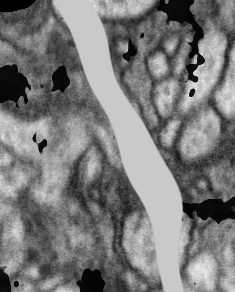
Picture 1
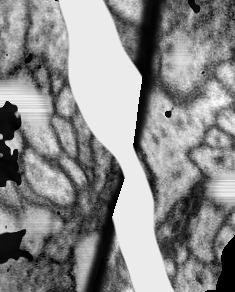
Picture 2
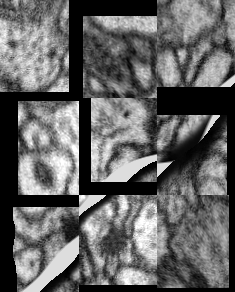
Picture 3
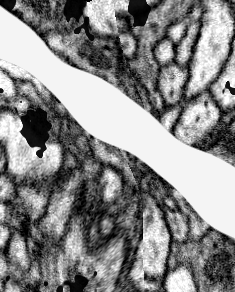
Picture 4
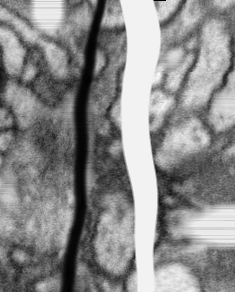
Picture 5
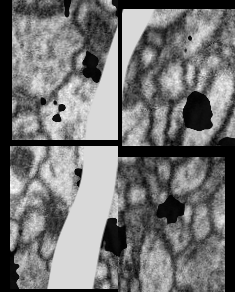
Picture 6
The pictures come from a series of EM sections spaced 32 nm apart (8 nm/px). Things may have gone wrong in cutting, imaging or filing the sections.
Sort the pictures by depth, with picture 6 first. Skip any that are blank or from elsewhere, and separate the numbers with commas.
6, 3, 2, 1, 4, 5

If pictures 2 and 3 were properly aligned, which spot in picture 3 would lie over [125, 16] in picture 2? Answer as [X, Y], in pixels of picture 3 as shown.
[162, 1]

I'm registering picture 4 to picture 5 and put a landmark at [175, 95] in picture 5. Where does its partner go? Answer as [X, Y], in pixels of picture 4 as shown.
[188, 69]

